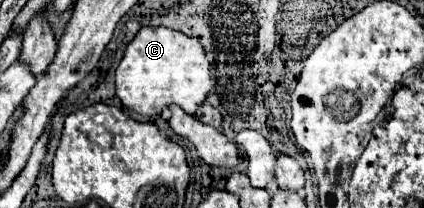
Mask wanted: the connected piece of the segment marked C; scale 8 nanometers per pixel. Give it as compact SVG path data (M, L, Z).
M143 27L127 45L115 71L117 97L125 107L147 117L161 115L169 105L179 105L185 113L195 115L213 89L209 67L211 63L197 39L167 27Z

